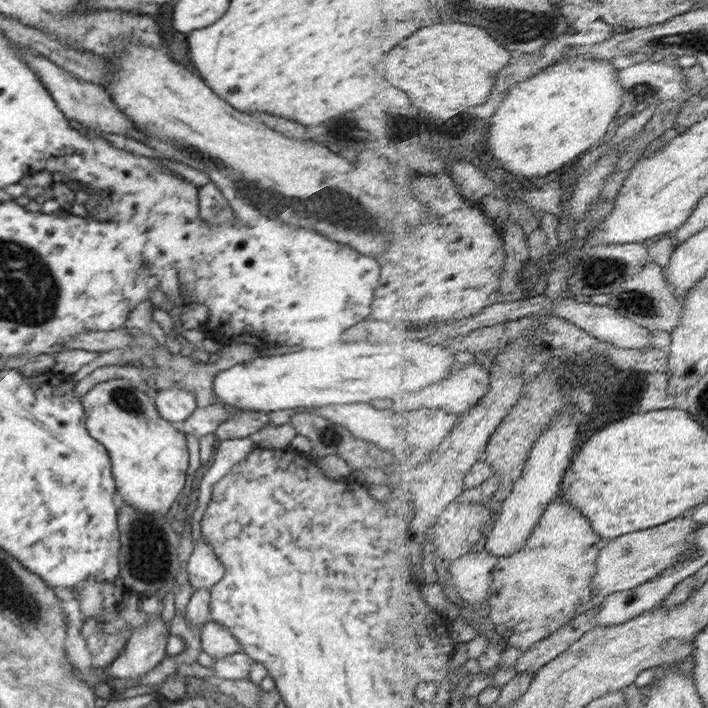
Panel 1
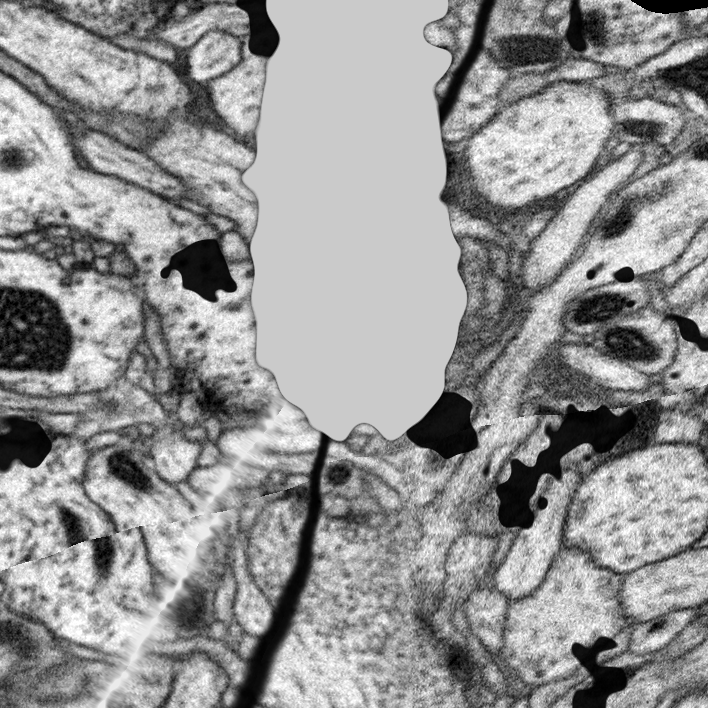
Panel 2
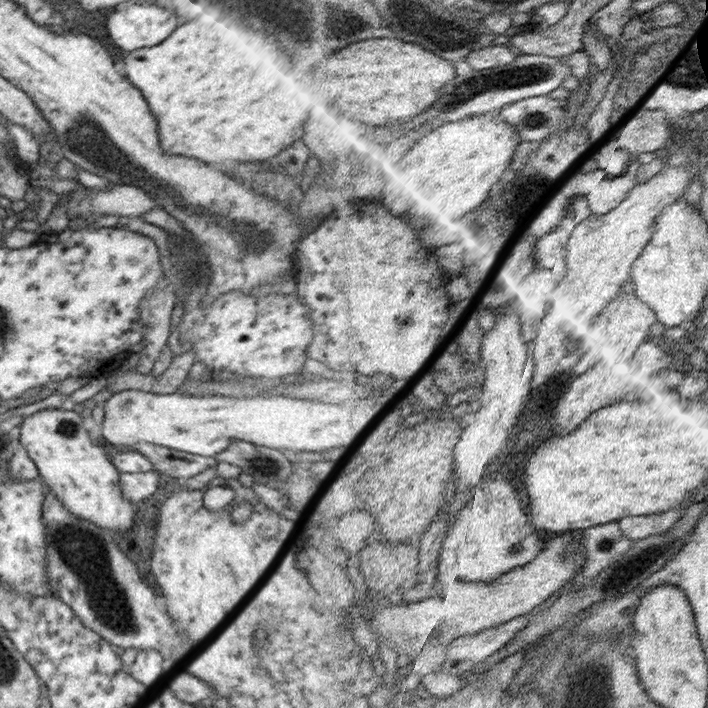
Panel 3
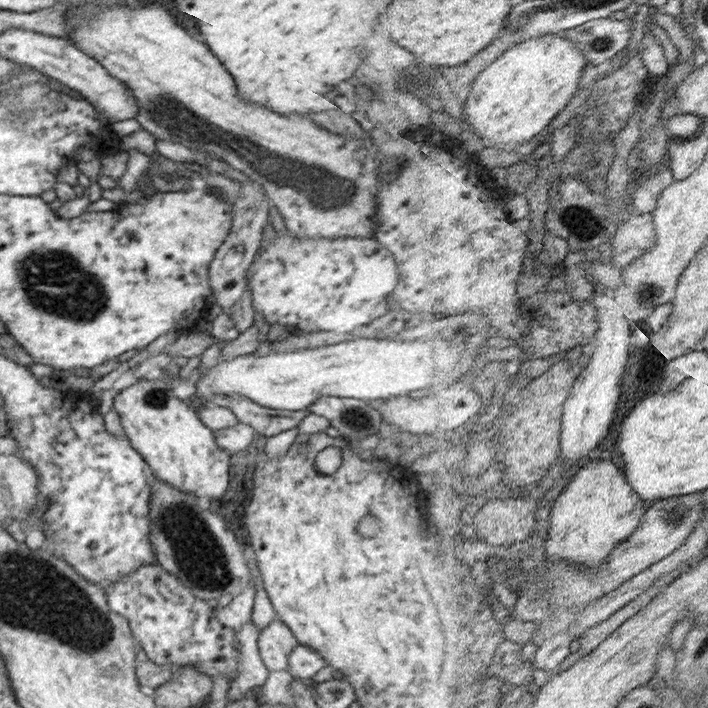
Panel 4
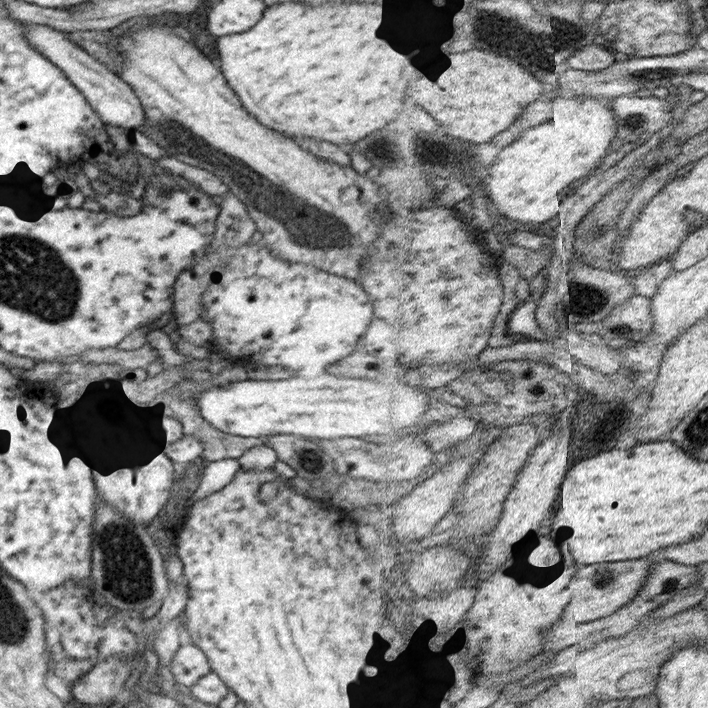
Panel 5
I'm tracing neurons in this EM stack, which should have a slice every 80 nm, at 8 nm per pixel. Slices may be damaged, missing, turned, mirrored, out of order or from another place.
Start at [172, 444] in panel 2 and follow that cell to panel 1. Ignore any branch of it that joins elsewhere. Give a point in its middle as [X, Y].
[179, 404]

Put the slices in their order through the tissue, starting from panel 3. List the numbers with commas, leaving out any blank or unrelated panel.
3, 4, 5, 1, 2

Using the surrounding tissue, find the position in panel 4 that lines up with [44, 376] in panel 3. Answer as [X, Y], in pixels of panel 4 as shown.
[131, 343]

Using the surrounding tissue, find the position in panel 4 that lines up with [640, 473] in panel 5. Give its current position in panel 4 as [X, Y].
[695, 402]

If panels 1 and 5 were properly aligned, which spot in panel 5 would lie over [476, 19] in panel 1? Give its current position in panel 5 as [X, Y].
[511, 46]

